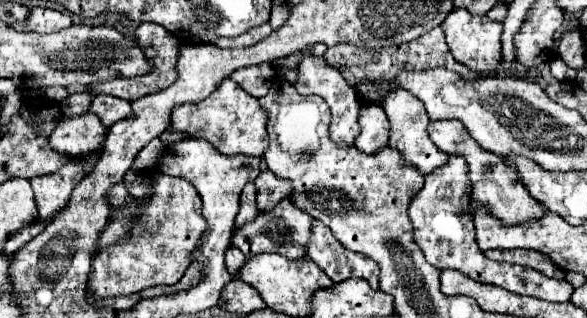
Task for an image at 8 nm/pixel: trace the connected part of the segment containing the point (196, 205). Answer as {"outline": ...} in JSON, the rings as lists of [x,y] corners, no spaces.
{"outline":[[[158,172],[154,176],[154,194],[148,200],[136,202],[126,192],[124,182],[120,182],[110,190],[108,202],[114,210],[128,206],[130,212],[138,214],[138,222],[134,226],[132,236],[126,242],[108,246],[108,250],[94,256],[88,280],[90,292],[96,298],[130,296],[140,292],[142,288],[180,282],[186,268],[190,266],[192,250],[202,238],[202,232],[206,232],[202,200],[196,188],[190,188],[190,182],[186,180]]]}

